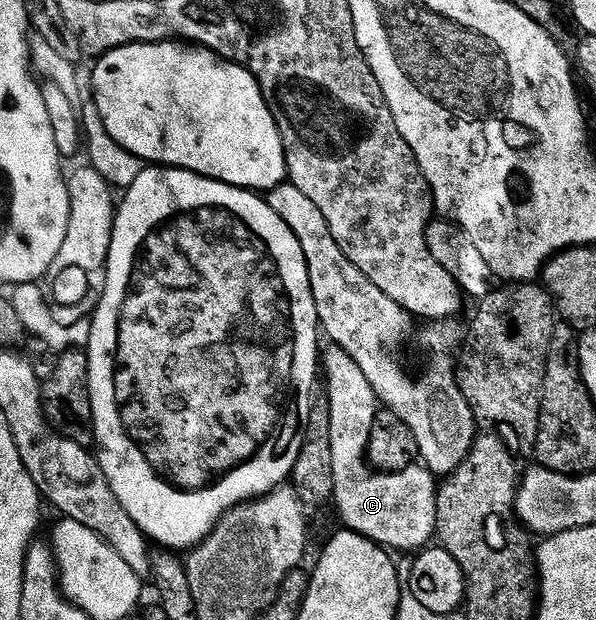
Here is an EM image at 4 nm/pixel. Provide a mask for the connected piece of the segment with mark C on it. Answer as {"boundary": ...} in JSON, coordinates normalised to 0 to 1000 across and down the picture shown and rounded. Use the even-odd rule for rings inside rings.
{"boundary":[[[581,568],[564,569],[564,577],[549,584],[549,637],[552,668],[552,721],[559,735],[557,805],[577,850],[597,855],[614,868],[624,868],[644,884],[701,889],[725,873],[730,860],[730,785],[732,773],[710,748],[691,748],[678,758],[633,758],[616,742],[616,705],[629,681],[633,644],[619,613],[599,594]]]}

